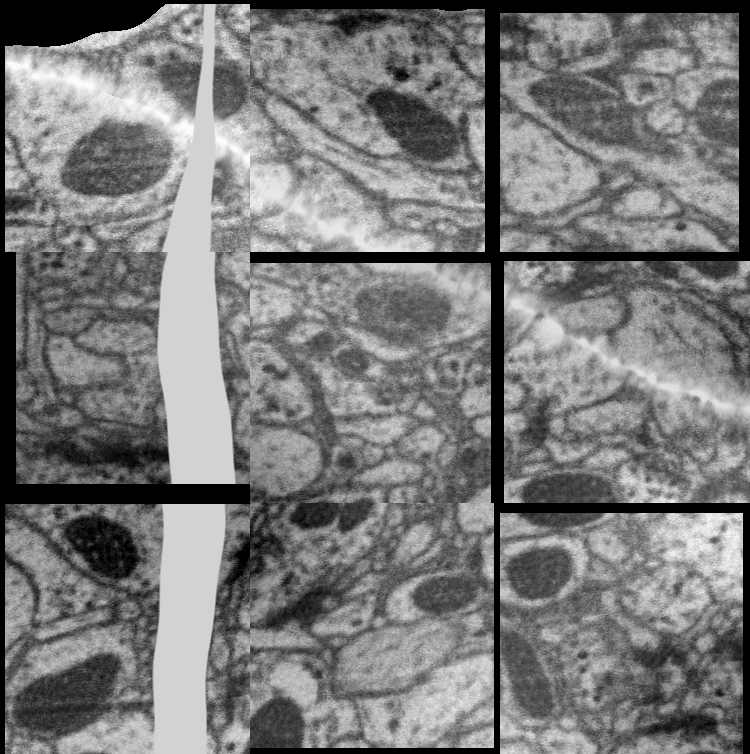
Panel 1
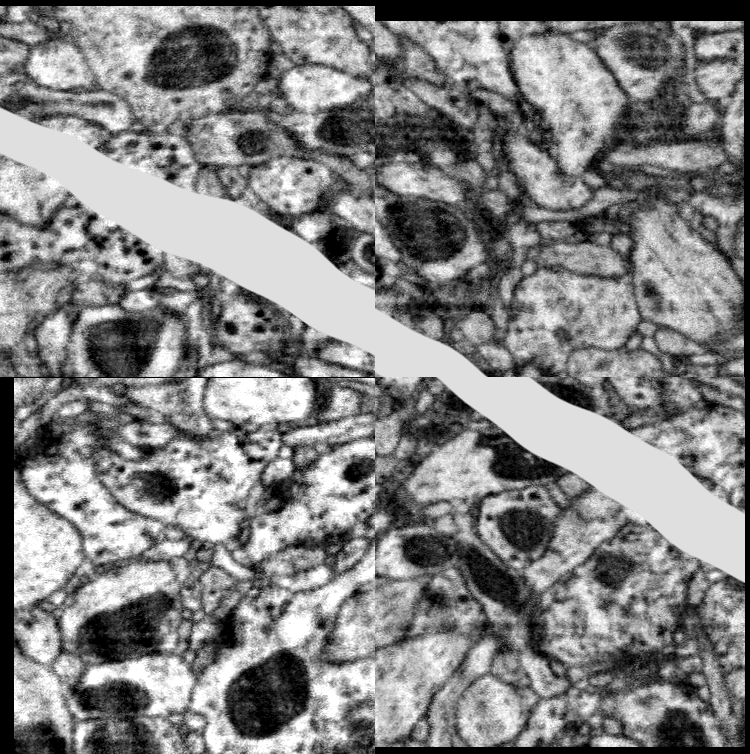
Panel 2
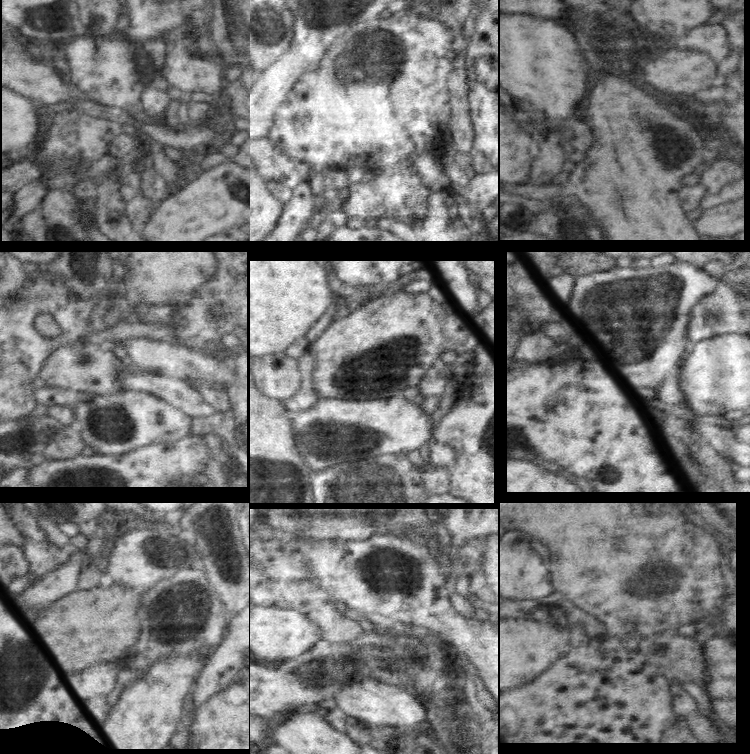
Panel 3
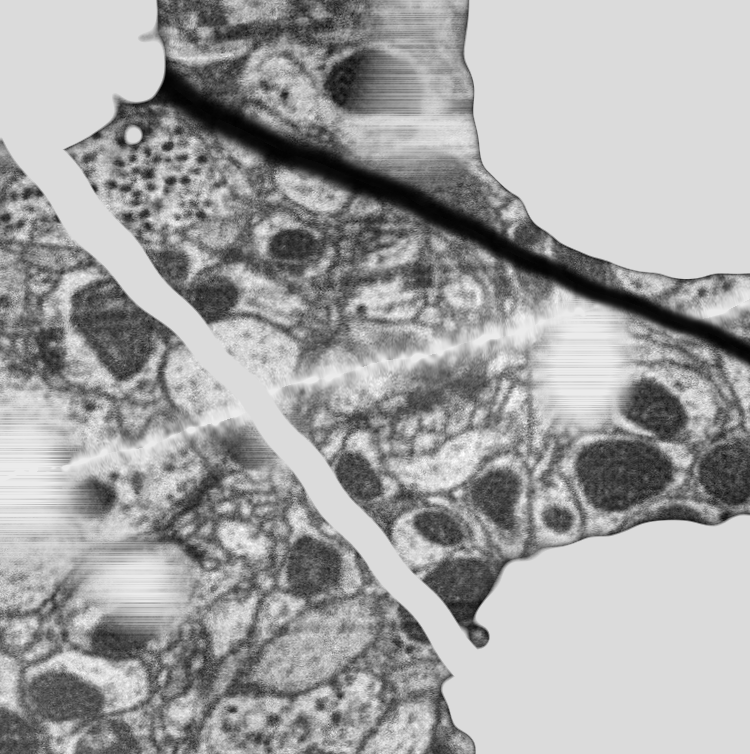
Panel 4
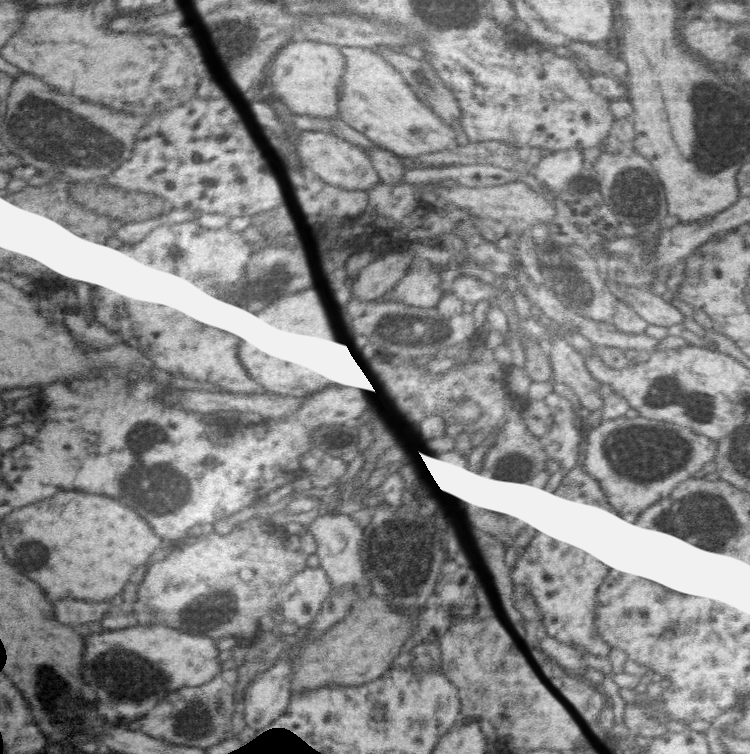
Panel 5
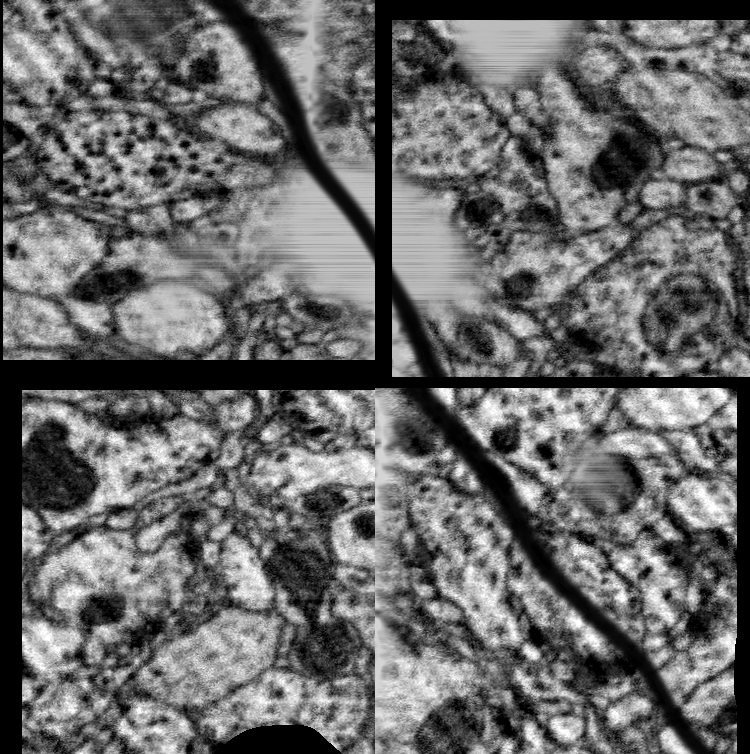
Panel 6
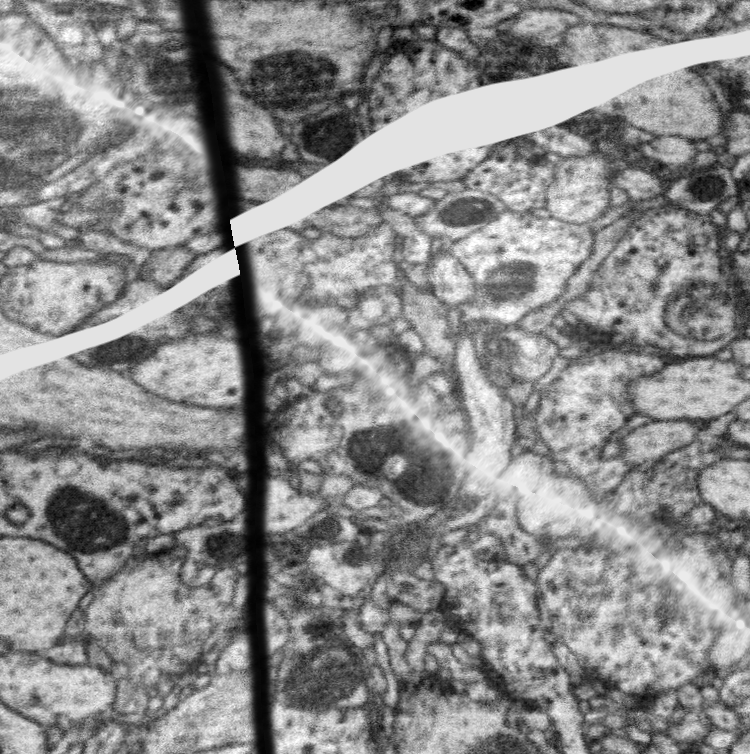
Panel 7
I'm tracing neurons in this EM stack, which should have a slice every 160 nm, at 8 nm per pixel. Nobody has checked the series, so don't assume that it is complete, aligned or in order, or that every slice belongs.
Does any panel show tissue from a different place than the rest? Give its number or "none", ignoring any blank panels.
none

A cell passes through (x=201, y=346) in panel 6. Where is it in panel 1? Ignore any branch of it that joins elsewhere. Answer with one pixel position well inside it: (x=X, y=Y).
(x=281, y=461)

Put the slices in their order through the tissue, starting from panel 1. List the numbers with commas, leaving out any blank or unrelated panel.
1, 2, 3, 4, 5, 6, 7

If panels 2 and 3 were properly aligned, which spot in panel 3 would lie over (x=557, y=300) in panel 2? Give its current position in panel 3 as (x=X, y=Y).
(x=44, y=287)

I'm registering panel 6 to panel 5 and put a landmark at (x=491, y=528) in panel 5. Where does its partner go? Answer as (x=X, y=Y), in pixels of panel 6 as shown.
(x=403, y=480)

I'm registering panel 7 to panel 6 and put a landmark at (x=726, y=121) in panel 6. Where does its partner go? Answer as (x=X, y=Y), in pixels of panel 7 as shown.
(x=722, y=109)

